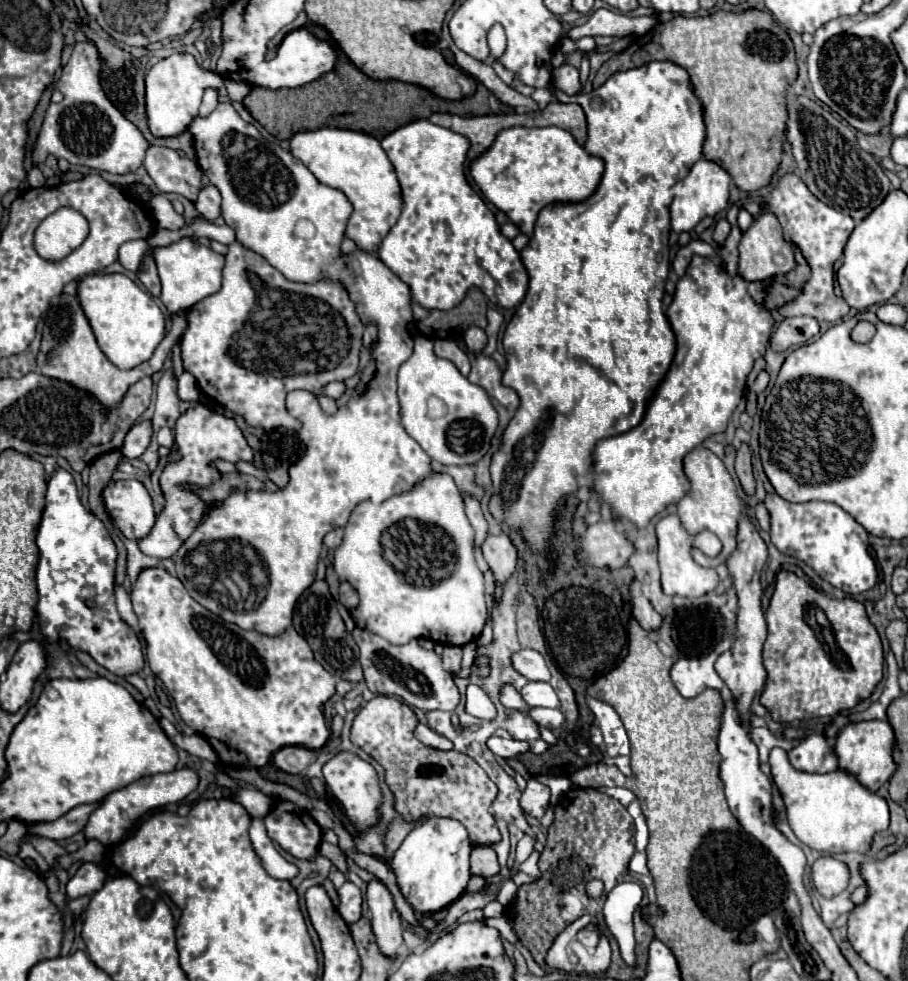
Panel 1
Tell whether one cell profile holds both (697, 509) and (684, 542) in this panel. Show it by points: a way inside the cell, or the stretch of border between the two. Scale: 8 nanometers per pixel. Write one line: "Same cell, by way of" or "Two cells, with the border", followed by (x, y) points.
Two cells, with the border (677, 514), (684, 528), (690, 534), (696, 535), (698, 532), (709, 530), (717, 536)

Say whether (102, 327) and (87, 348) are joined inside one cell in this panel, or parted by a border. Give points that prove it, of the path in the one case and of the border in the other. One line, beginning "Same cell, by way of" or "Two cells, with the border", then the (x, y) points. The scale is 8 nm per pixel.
Two cells, with the border (75, 296), (92, 327), (92, 332), (96, 337), (100, 350), (118, 368), (129, 370), (149, 360), (154, 355), (160, 342), (166, 337), (167, 332)

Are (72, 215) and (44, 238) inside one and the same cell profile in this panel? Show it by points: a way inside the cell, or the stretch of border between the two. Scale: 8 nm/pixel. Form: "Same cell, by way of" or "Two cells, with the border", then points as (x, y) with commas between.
Same cell, by way of (48, 241)

